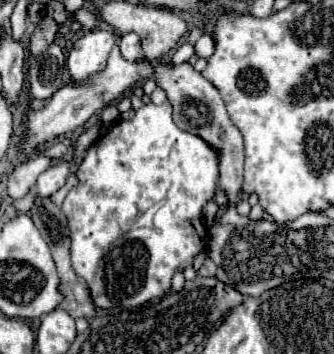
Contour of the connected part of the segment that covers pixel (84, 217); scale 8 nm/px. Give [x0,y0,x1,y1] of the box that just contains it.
[62,101,218,309]

